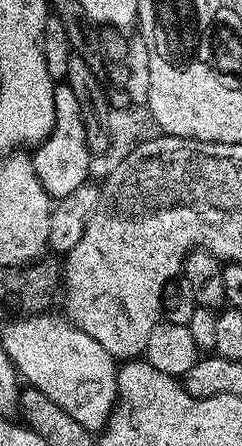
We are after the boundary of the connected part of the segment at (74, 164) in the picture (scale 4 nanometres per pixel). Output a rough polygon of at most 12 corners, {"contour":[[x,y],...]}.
{"contour":[[53,87],[55,124],[32,151],[49,197],[90,181],[79,96]]}

